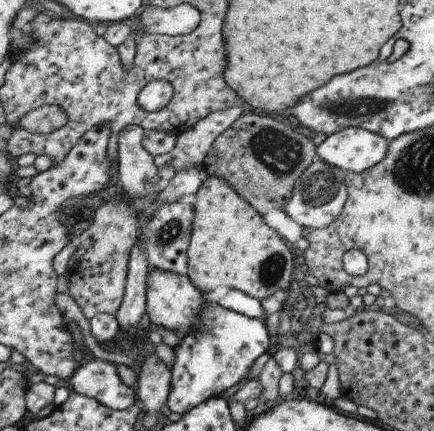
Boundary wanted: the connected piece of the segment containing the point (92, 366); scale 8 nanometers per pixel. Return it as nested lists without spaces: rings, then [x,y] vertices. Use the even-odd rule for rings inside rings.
[[[95,358],[81,365],[69,384],[81,394],[92,396],[118,411],[124,411],[141,404],[135,387],[124,383],[116,363]]]

